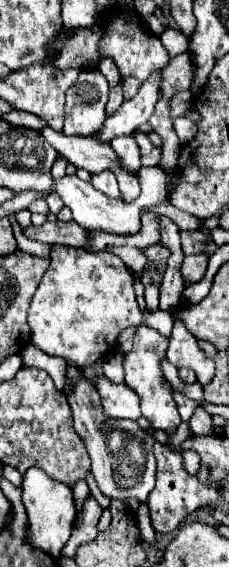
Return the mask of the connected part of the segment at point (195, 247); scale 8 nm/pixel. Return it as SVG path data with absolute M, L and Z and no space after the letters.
M180 231L182 237L182 251L190 253L204 253L208 245L208 237L202 231Z

